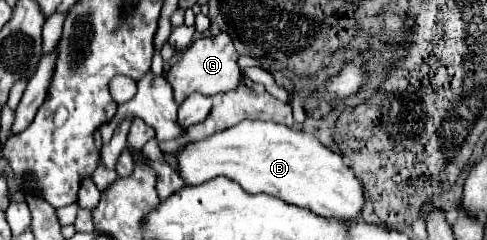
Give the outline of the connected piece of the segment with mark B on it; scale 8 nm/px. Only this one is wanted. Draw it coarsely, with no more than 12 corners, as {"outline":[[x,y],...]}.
{"outline":[[242,121],[178,151],[186,185],[228,177],[352,219],[362,185],[314,135]]}

